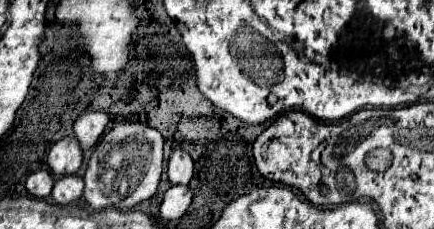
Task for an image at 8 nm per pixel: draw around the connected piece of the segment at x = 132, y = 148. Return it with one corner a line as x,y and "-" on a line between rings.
116,124
96,144
84,174
84,198
94,210
130,210
156,194
162,174
164,138
142,124

